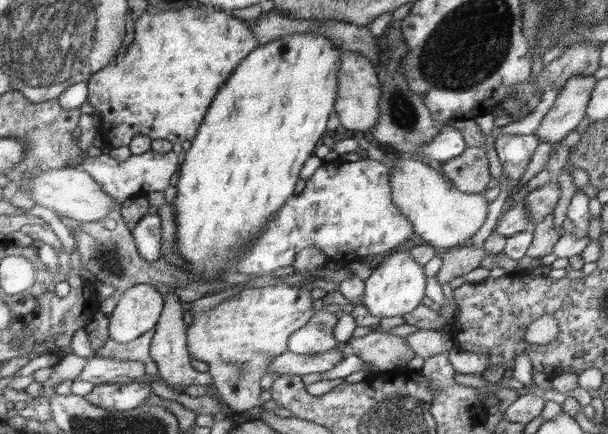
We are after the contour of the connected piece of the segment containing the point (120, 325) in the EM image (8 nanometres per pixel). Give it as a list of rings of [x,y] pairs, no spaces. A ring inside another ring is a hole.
[[[134,285],[122,293],[109,317],[109,336],[116,342],[134,341],[159,323],[166,304],[156,286]]]

